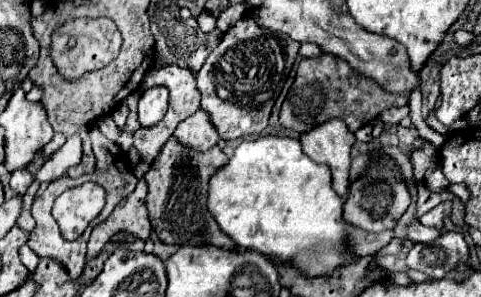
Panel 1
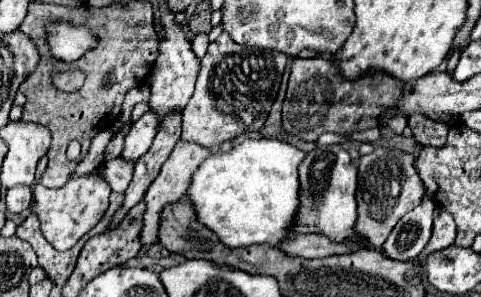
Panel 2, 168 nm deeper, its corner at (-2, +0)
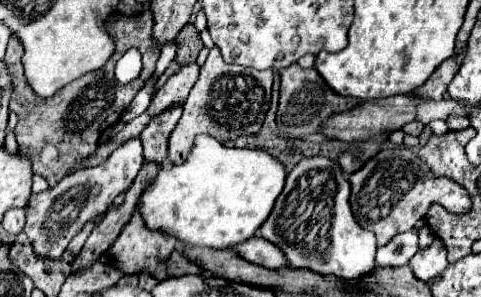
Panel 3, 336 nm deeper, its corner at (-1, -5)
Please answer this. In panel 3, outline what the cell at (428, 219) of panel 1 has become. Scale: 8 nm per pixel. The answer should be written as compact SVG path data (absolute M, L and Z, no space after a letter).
M434 239L432 245L428 245L426 249L418 251L412 261L410 261L410 267L414 271L414 275L420 279L420 281L430 281L432 277L440 275L446 267L448 267L448 259L446 259L446 251L444 251L444 245L440 243L440 239Z

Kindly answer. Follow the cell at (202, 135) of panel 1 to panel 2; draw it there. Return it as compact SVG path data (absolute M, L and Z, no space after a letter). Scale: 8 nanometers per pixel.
M179 142L171 156L167 158L167 162L163 164L159 176L153 180L153 184L149 186L149 190L145 192L145 214L143 214L143 228L141 228L141 246L153 246L155 242L159 242L159 220L161 220L161 212L169 206L169 204L175 204L183 198L187 186L189 186L189 178L193 174L193 170L201 164L201 160L209 154L211 150L207 148L201 148L201 146L193 146L189 142Z

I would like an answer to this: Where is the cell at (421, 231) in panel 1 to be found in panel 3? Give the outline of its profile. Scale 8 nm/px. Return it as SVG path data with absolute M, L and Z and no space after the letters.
M412 227L410 231L404 231L404 233L394 235L384 247L378 247L376 263L380 267L408 265L410 259L418 251L418 233L420 231L416 231L416 227Z

